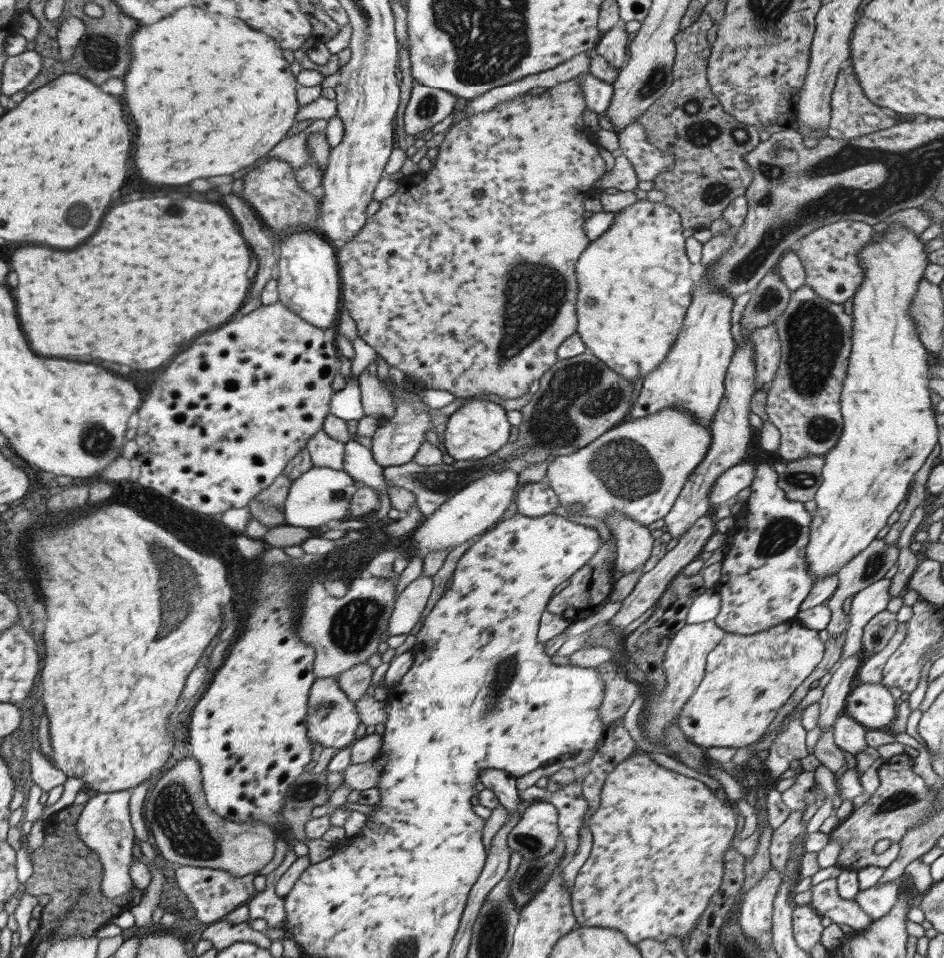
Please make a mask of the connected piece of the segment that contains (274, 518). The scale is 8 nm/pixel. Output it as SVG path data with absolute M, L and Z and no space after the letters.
M282 474L278 475L273 484L260 492L248 504L253 518L264 526L279 527L285 524L284 505L293 480Z

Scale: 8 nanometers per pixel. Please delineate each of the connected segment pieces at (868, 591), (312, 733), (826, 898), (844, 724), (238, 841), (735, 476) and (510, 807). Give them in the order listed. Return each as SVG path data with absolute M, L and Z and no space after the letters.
M883 578L853 596L849 614L849 628L844 635L841 660L864 651L862 644L864 628L876 614L886 610L891 598L890 587L891 580Z
M316 678L309 692L306 722L307 737L311 744L320 744L323 748L344 748L354 741L356 728L361 723L357 706L339 687L336 678Z
M829 878L814 885L811 889L812 901L809 905L822 917L827 916L832 919L832 922L838 924L848 924L854 931L867 930L869 924L872 924L873 920L869 918L868 914L862 910L862 907L855 900L844 900L840 897L837 892L837 878Z
M843 712L836 718L833 735L835 743L854 756L867 748L865 734L868 728Z
M183 757L160 778L146 802L145 824L152 829L157 851L174 864L224 870L234 878L258 874L273 859L276 833L267 824L241 823L216 814L207 803L200 763Z
M738 463L725 470L710 490L710 501L714 507L734 502L738 493L754 482L756 466L749 463Z
M500 769L485 770L479 777L486 789L497 794L500 804L506 808L509 815L522 813L524 806L519 802L517 780L509 772Z

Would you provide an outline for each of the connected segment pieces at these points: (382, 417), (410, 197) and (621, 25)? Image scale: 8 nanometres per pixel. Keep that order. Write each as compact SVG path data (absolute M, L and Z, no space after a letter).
M366 369L359 377L361 389L361 403L365 416L371 416L380 423L390 420L396 412L392 393L385 388L384 384L374 374Z
M575 76L552 88L523 94L501 102L488 112L456 119L445 132L440 152L432 169L422 176L412 175L397 180L397 191L380 203L378 211L370 216L356 236L336 250L341 278L341 300L357 326L357 334L378 353L390 367L414 377L424 384L424 389L446 390L454 397L475 397L496 394L516 398L529 393L530 385L540 381L558 362L557 351L562 342L576 333L576 295L578 281L575 264L590 240L583 224L584 200L599 194L596 181L605 173L604 159L596 143L582 132L582 112L587 108L581 91L583 76Z
M620 21L604 34L596 46L596 51L600 53L610 66L621 68L628 59L627 48L632 38L625 29L625 22Z

